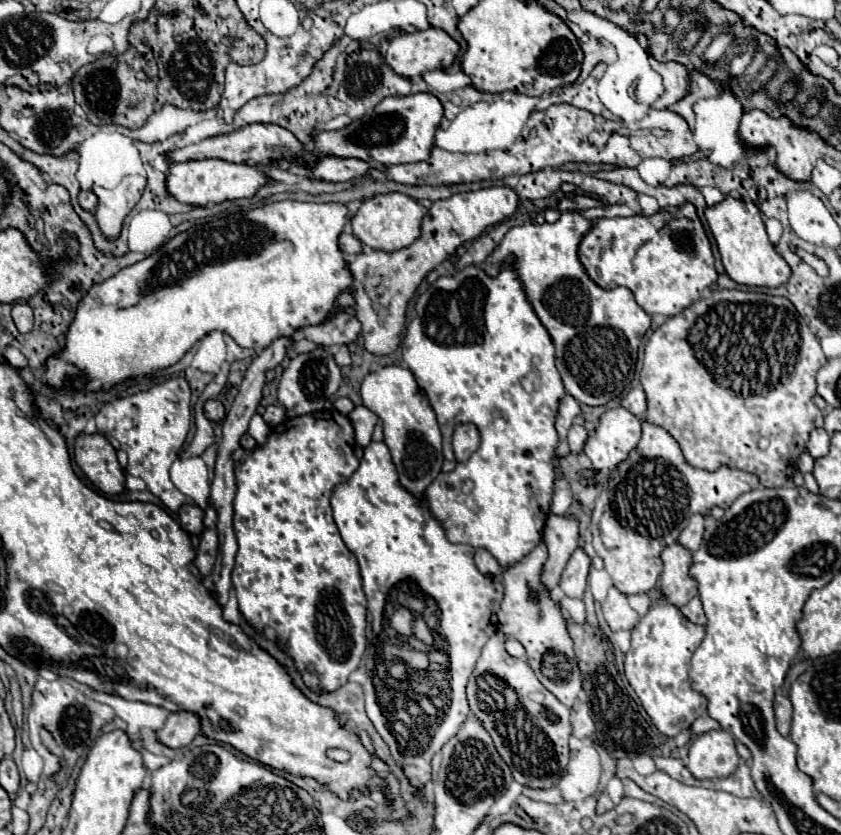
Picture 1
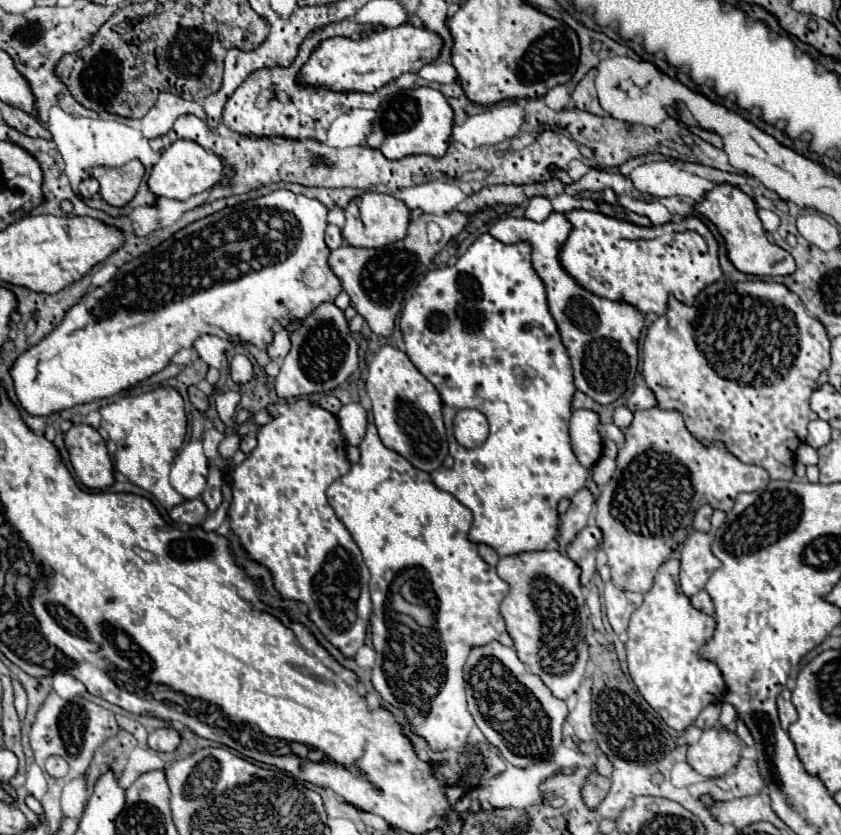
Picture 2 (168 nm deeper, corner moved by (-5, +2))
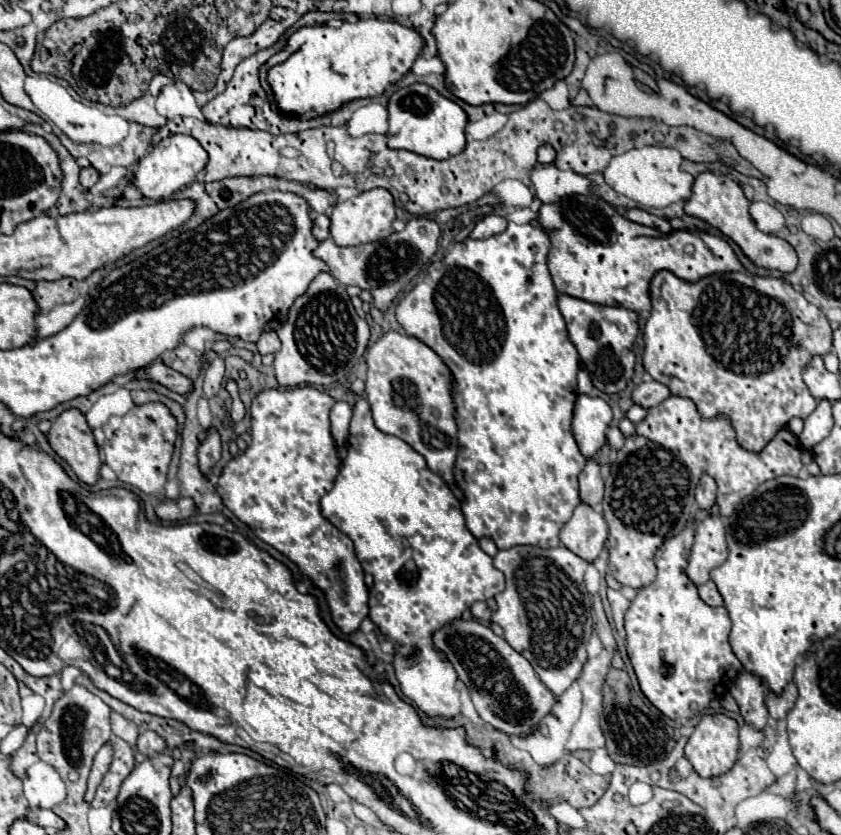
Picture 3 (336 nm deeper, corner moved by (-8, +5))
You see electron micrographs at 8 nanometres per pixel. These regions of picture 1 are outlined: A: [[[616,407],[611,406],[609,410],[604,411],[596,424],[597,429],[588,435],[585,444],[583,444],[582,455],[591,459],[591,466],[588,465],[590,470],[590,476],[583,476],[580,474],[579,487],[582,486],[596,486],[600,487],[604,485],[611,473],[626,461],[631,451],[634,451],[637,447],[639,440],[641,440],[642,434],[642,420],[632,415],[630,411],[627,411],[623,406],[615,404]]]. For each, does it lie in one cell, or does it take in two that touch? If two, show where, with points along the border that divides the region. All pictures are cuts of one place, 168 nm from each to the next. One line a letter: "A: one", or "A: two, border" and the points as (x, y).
A: one

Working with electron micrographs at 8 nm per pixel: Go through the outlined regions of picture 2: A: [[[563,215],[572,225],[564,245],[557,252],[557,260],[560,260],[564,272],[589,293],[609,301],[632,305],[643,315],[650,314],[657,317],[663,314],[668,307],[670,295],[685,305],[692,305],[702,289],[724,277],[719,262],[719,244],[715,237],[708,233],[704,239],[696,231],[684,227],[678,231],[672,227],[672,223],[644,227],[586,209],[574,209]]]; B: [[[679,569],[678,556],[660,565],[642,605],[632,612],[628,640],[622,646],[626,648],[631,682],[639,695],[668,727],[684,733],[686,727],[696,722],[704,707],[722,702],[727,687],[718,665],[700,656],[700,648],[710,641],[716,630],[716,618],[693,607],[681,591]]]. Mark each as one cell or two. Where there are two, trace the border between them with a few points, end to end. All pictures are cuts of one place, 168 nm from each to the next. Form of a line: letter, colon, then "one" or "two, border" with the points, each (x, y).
A: one
B: one

